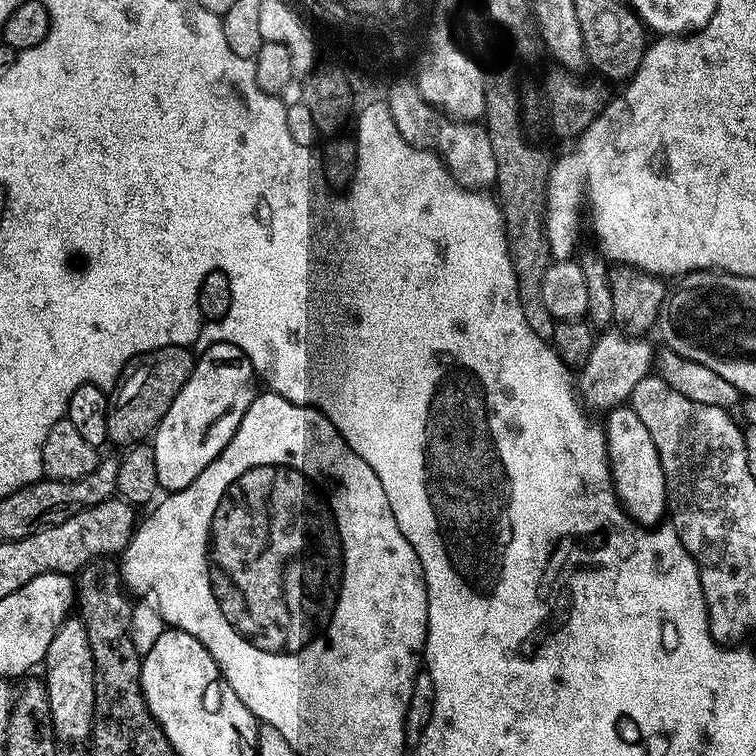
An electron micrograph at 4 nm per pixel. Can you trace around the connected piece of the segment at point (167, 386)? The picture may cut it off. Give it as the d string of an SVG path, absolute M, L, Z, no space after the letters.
M162 346L155 348L152 352L143 352L125 367L123 377L115 389L108 405L108 438L114 445L124 444L131 446L147 441L155 433L157 426L162 422L166 410L170 410L170 402L178 398L178 390L186 386L190 374L194 370L196 361L194 352L191 347L183 348L182 346Z

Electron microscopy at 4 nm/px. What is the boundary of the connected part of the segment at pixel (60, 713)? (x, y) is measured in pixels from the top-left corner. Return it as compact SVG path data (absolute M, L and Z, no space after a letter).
M69 618L58 626L54 642L44 655L42 679L48 691L52 731L61 741L80 746L91 737L94 726L94 658L84 621Z

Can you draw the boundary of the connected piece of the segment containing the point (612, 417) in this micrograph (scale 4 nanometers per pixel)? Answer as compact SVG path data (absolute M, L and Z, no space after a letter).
M631 406L613 408L607 413L602 427L604 437L608 440L608 462L612 466L612 485L616 487L616 496L624 506L624 511L636 521L645 526L656 526L665 519L668 491L666 490L666 478L662 474L662 462L658 458L658 450L654 446L654 440L650 438L650 432L646 430L642 418L634 414Z

